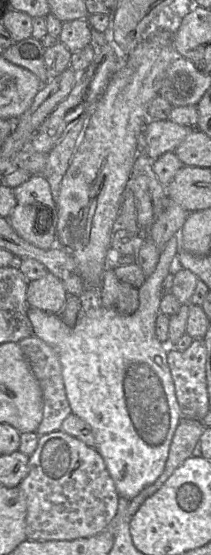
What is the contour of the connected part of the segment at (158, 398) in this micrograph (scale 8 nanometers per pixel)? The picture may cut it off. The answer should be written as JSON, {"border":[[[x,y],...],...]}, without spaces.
{"border":[[[173,236],[161,250],[155,270],[138,289],[139,307],[131,315],[122,315],[102,306],[84,309],[81,304],[80,318],[75,326],[69,327],[57,314],[46,313],[30,306],[27,311],[34,335],[50,345],[59,357],[72,414],[91,426],[95,436],[95,448],[105,462],[119,497],[127,500],[133,499],[162,474],[174,433],[182,419],[167,363],[168,346],[155,335],[155,322],[160,314],[162,282],[169,274],[171,261],[178,251],[179,236]]]}

